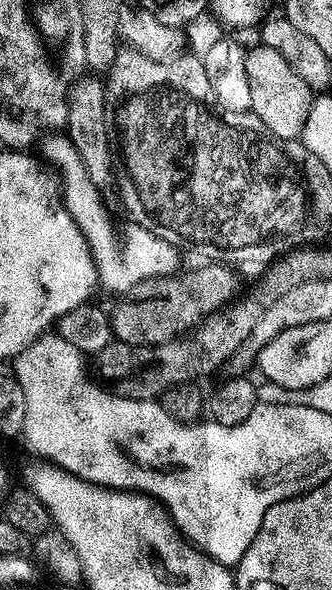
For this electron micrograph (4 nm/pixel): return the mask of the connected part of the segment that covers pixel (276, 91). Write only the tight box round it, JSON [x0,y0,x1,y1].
[247,43,313,139]

